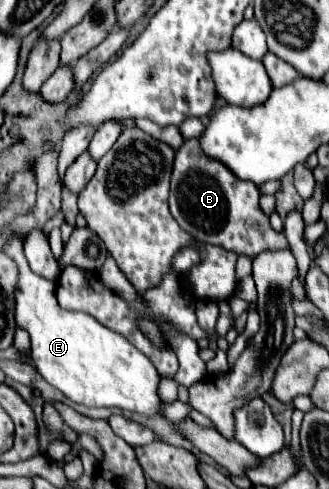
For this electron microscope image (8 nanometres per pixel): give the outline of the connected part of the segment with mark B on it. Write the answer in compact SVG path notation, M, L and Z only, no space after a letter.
M186 140L174 160L172 180L170 180L170 214L194 240L204 244L216 244L236 254L246 254L254 260L264 250L290 250L283 232L270 228L269 217L260 210L260 191L252 182L234 180L222 164L206 160L198 152L198 140Z

